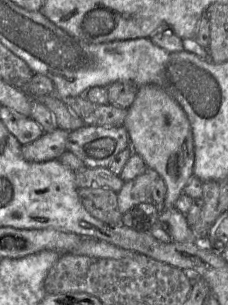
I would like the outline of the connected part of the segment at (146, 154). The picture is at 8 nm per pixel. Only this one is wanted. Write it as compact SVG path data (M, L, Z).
M145 85L139 87L135 100L128 109L124 126L128 132L130 148L166 184L166 196L160 209L175 207L175 202L193 175L194 141L186 113L163 89L155 85Z

